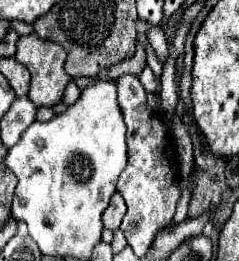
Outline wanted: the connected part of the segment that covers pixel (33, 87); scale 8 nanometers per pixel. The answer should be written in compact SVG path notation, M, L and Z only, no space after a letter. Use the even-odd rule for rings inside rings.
M34 32L18 38L16 60L28 66L32 74L28 98L36 106L54 106L60 102L70 76L64 70L66 50L56 42L38 38Z

